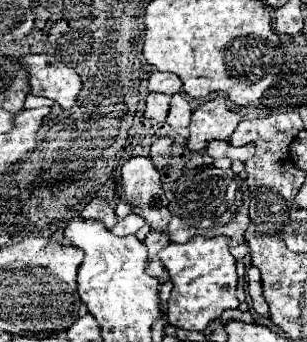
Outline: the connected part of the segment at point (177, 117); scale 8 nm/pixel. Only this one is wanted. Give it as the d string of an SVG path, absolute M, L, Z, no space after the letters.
M174 94L172 104L170 104L170 114L168 114L166 122L174 130L184 132L190 126L190 116L192 116L192 106L188 104L188 100L182 94Z

